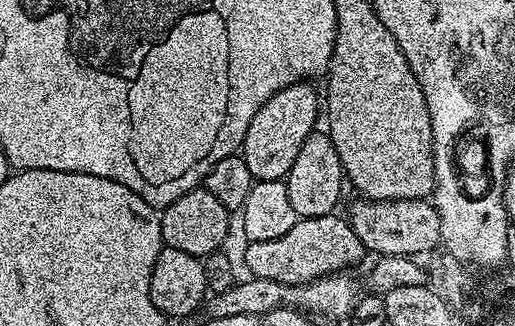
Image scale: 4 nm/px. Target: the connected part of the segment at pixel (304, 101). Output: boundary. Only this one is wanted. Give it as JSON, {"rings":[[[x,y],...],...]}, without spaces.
{"rings":[[[298,83],[287,87],[271,95],[271,99],[255,111],[255,119],[251,119],[251,127],[247,127],[247,135],[239,150],[254,181],[279,181],[288,177],[291,163],[295,163],[303,143],[315,131],[313,124],[317,121],[317,109],[319,113],[319,93],[311,86]]]}

